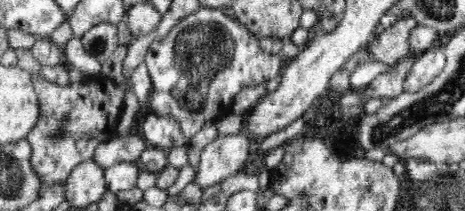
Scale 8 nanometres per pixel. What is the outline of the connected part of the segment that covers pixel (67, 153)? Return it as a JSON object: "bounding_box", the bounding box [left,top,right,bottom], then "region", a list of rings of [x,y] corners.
{"bounding_box":[25,71,125,194],"region":[[[101,71],[85,75],[81,82],[70,81],[67,86],[48,82],[40,72],[31,74],[31,81],[39,101],[39,112],[25,139],[31,147],[29,167],[42,184],[42,194],[64,186],[78,164],[91,160],[101,143],[116,138],[125,85]]]}

